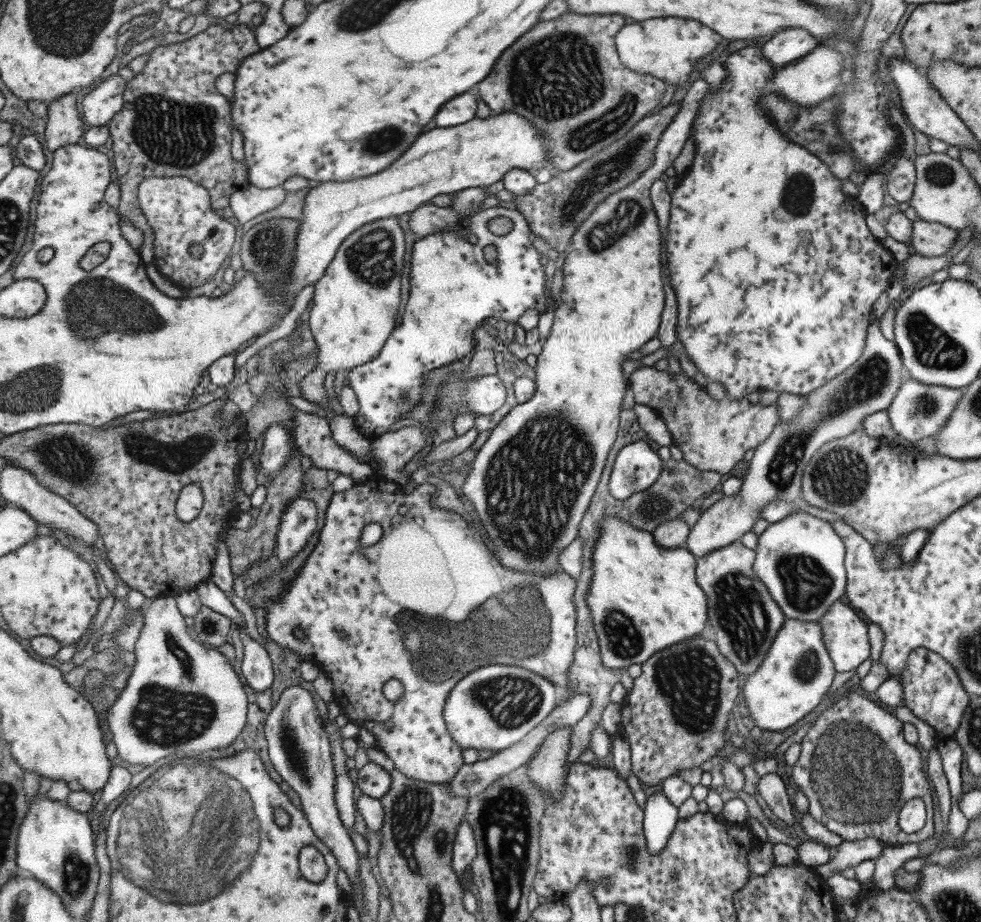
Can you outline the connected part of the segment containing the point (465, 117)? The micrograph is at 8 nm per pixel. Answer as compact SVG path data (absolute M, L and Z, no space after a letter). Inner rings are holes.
M469 91L453 98L453 102L449 102L449 106L445 106L441 114L437 114L437 126L449 128L473 120L478 113L478 97L477 94Z

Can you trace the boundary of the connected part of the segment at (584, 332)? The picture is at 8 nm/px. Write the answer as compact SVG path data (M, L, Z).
M698 78L691 83L691 86L686 91L680 109L672 118L665 130L661 133L655 150L653 150L653 159L651 166L648 166L633 182L630 182L625 188L610 194L607 198L596 206L597 210L593 210L593 214L589 214L589 218L585 220L585 226L577 228L571 239L571 244L567 247L565 260L562 267L563 286L561 288L561 296L559 296L560 305L555 308L552 325L549 335L542 347L542 353L538 356L538 364L536 368L536 393L531 400L514 406L509 414L491 431L490 436L484 444L478 449L474 460L471 463L470 473L467 474L464 483L462 484L462 493L465 498L473 503L474 510L477 510L479 516L479 524L481 528L489 534L489 542L495 546L495 554L501 560L501 564L505 568L511 570L519 570L519 572L531 572L531 574L550 574L561 569L558 565L559 552L571 542L575 540L577 534L577 526L580 526L579 520L587 508L587 504L591 502L591 497L595 493L595 484L598 483L602 468L604 467L607 453L617 436L619 424L619 411L621 410L621 399L623 393L628 388L628 381L623 377L621 372L621 363L628 360L630 356L637 353L639 347L645 344L647 340L655 337L663 310L663 288L661 288L661 260L659 260L660 232L656 220L655 211L648 195L652 181L663 177L663 172L675 160L675 157L680 153L685 140L688 138L692 121L698 108L700 108L700 100L708 90L708 84L702 78Z

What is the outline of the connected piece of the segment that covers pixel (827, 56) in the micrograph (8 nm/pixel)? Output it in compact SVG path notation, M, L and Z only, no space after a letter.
M817 45L811 52L801 56L799 60L777 69L770 78L769 92L782 96L789 102L799 106L813 106L825 98L829 98L840 86L839 70L843 69L843 58L837 51L824 45Z

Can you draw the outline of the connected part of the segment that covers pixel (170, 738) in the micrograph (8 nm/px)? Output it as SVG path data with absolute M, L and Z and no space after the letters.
M175 595L148 601L144 607L144 625L135 643L136 663L126 686L107 714L107 725L117 755L129 764L151 766L165 756L191 756L191 752L209 752L231 746L247 724L248 693L244 682L228 658L216 648L197 642Z

